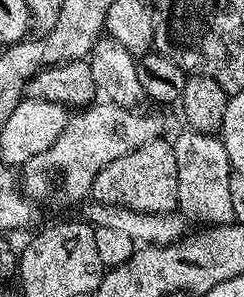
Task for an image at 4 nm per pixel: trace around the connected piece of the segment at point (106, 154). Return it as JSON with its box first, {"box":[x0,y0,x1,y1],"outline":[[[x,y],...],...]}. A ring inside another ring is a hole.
{"box":[21,100,163,205],"outline":[[[103,100],[102,105],[98,104],[91,104],[89,107],[75,112],[78,114],[75,117],[73,114],[67,120],[60,139],[56,139],[56,143],[52,143],[52,147],[48,147],[48,151],[40,151],[40,155],[36,155],[36,159],[28,159],[28,163],[21,166],[22,192],[31,201],[35,203],[51,201],[54,205],[74,205],[77,201],[82,200],[85,202],[91,196],[96,175],[101,169],[108,167],[108,163],[112,163],[112,159],[120,159],[120,155],[128,155],[128,151],[136,151],[136,147],[144,147],[144,143],[163,136],[162,121],[154,113],[138,113],[142,111],[137,108],[126,109],[123,105],[117,105],[108,100]]]}

